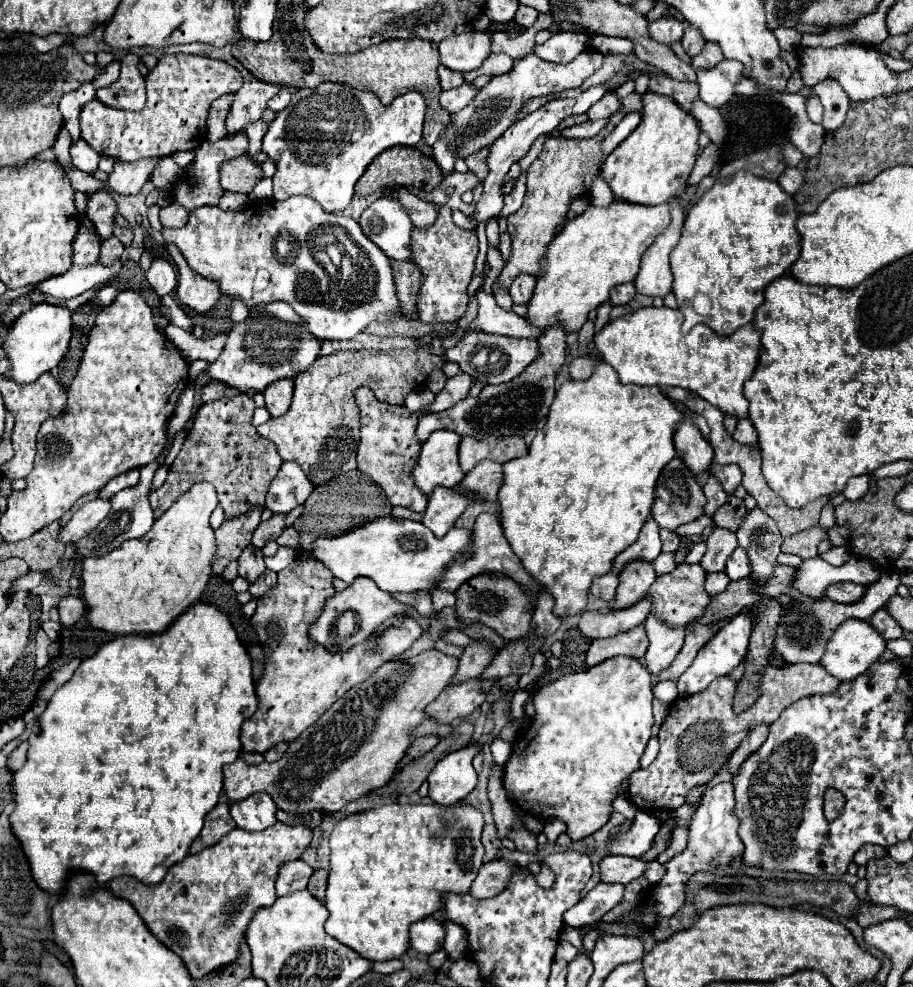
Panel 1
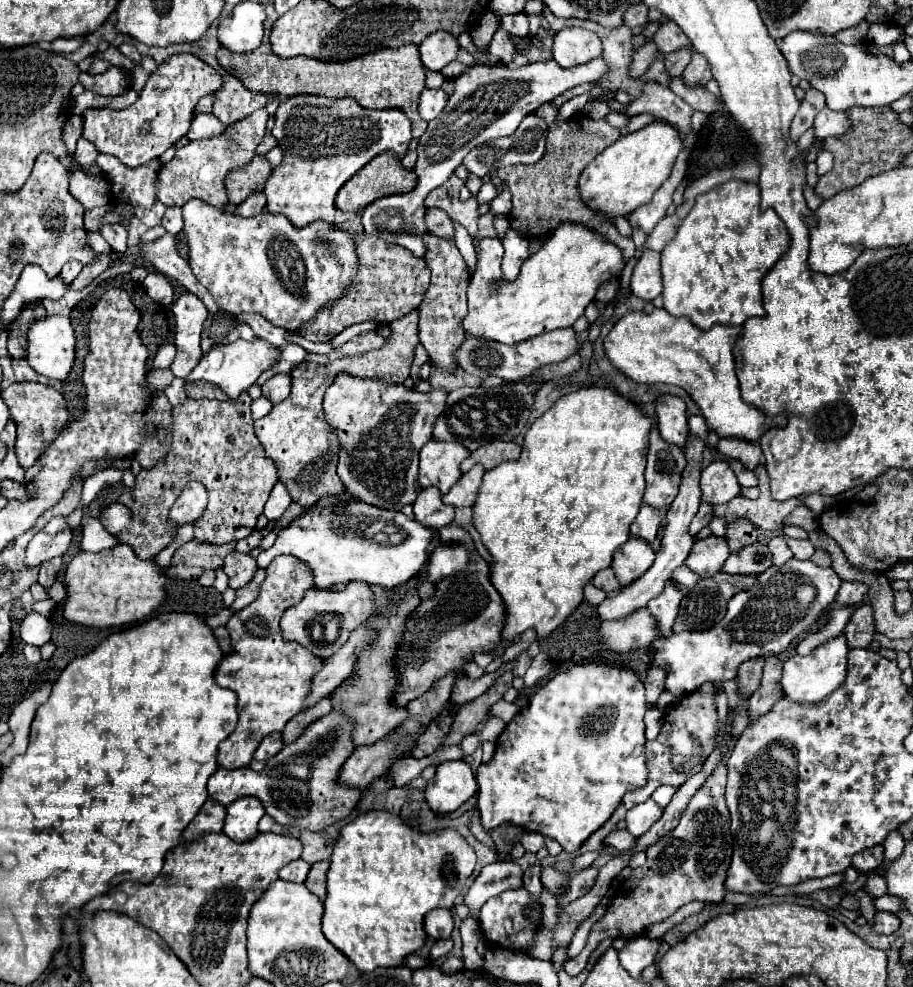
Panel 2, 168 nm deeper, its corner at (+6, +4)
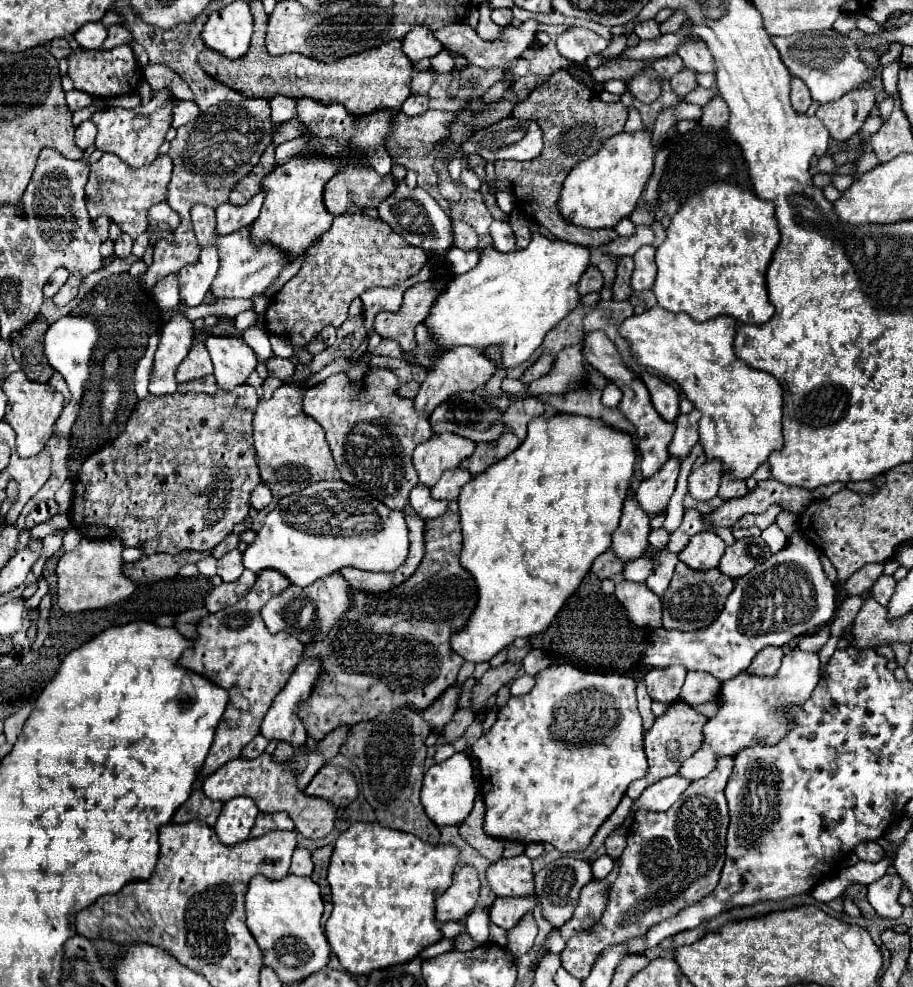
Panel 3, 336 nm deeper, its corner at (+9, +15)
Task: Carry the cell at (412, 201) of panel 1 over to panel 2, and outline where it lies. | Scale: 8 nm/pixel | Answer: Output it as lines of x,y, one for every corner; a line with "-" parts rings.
428,208
428,212
426,212
426,224
428,224
430,234
440,236
444,240
454,240
454,224
452,224
450,216
444,210

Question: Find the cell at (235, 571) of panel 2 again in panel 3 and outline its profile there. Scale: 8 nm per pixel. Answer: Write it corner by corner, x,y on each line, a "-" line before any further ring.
233,549
229,553
225,553
219,561
217,561
217,575
223,581
237,581
241,577
241,573
245,571
243,561
241,561
243,553
239,549

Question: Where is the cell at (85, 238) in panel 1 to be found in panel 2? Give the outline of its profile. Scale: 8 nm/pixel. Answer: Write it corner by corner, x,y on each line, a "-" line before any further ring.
70,260
64,268
62,268
62,272
60,272
60,278
66,282
66,284
70,284
78,274
80,274
80,270
82,270
82,266
76,262
76,260

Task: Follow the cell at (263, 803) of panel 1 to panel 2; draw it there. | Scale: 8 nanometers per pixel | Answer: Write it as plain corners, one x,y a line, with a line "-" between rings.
240,798
226,808
222,832
234,842
248,842
258,834
258,822
264,816
264,806
256,798

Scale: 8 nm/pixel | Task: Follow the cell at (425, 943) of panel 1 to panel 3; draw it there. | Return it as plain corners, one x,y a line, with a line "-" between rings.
465,865
453,879
453,885
437,897
435,901
435,917
439,923
459,921
463,919
477,903
479,895
479,879
477,871

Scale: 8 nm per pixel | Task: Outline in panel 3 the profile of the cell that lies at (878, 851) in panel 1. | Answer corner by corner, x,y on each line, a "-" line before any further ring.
865,841
861,845
857,845
857,849
853,849
853,853
861,859
861,861
879,861
885,857
883,847
877,841

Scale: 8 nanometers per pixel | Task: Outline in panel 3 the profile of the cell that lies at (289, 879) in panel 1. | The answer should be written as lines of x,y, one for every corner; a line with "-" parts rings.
295,849
289,873
293,873
293,875
311,875
311,871
313,871
311,851
307,851
307,849

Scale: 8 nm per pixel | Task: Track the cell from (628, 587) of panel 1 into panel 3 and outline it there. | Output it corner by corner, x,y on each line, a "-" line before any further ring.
629,493
623,505
621,523
611,539
611,549
625,563
639,559
647,553
647,547
649,547
647,535
649,535
649,517
637,505
637,501
633,499
633,493

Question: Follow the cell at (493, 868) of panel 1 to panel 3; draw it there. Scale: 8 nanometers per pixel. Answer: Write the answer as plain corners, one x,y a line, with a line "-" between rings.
517,855
511,859
499,859
497,863
491,863
485,881
489,883
491,891
497,897
513,895
521,897
533,891
533,871
531,871
531,859
527,855

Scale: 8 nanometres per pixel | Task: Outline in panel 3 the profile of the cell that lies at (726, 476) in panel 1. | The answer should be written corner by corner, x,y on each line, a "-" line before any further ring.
717,459
705,461
699,469
689,475
689,493
695,499
713,499
717,495
719,483
723,475
723,465

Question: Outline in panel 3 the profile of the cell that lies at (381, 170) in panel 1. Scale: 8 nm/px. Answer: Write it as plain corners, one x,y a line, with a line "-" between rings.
349,165
349,169
341,169
337,175
329,179
325,185
325,207
333,213
345,213
349,203
355,203
359,207
377,207
381,199
389,197
395,191
397,183
393,175
377,177
373,173
373,167
355,167

